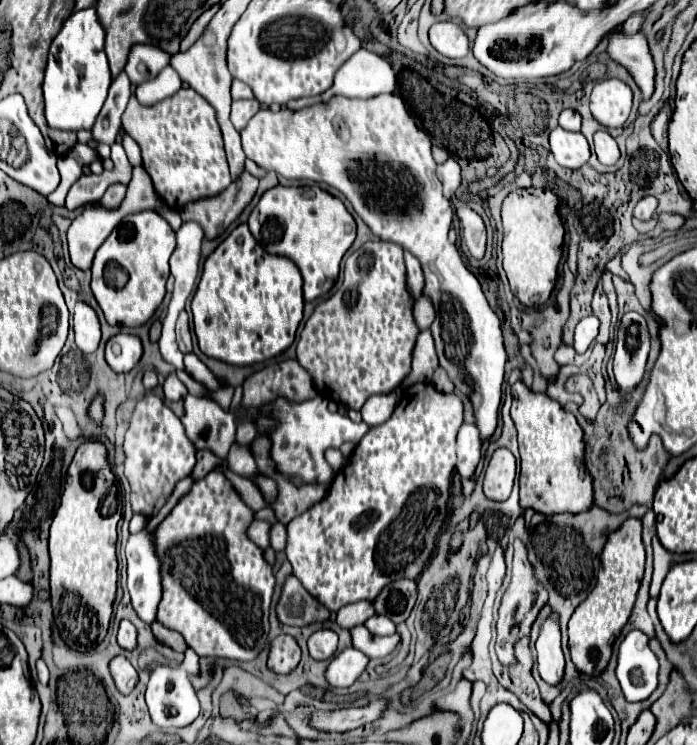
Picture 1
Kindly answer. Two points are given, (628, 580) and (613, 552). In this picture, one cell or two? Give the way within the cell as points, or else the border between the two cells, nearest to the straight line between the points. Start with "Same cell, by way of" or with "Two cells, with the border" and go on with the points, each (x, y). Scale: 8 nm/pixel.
Same cell, by way of (625, 568)

